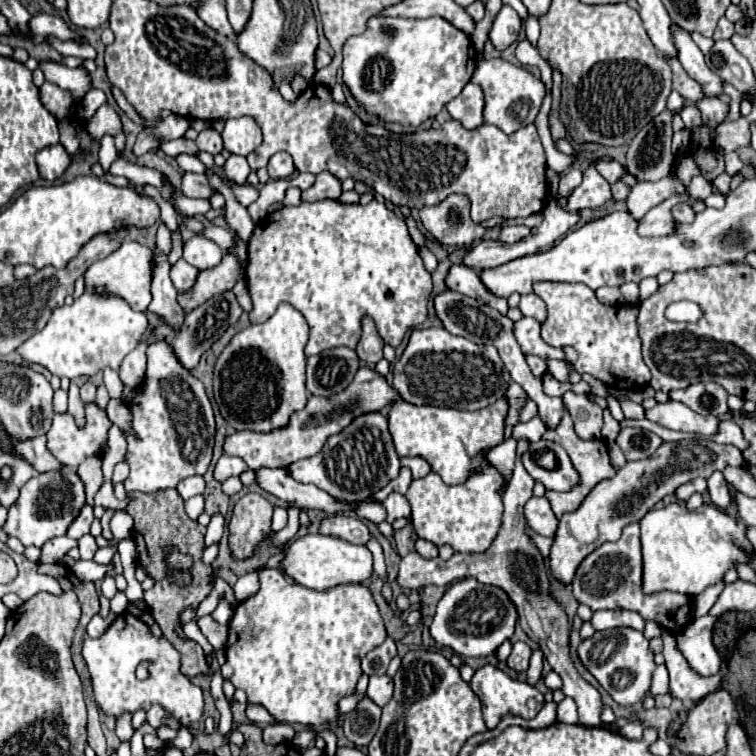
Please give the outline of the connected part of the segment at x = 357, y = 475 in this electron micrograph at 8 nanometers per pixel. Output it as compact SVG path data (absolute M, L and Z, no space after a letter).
M382 413L356 417L356 421L348 425L348 429L332 435L318 455L290 465L290 475L296 481L312 483L342 501L368 501L376 491L384 489L392 479L396 479L398 473L400 457L394 451L392 437L388 433L388 421L386 417L382 417Z

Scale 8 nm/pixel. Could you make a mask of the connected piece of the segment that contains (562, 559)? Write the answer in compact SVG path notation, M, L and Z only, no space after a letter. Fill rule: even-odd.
M680 441L680 443L662 443L660 449L644 461L628 461L616 477L596 485L580 507L572 513L566 513L560 519L554 543L550 549L550 571L556 581L562 585L572 583L578 565L606 541L618 541L626 525L638 523L664 495L674 495L674 491L696 479L708 479L714 471L724 471L726 465L742 465L744 455L734 445L718 445L714 441Z

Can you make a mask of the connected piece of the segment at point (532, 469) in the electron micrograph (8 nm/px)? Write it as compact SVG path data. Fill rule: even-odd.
M538 441L538 443L530 443L528 447L528 453L524 453L522 457L524 461L524 467L526 471L534 477L534 481L540 481L546 489L552 489L552 491L570 491L578 485L580 477L578 477L578 471L574 469L568 453L564 451L562 445L554 443L554 441ZM542 451L554 451L556 459L558 459L558 469L556 471L548 471L544 467L538 465L538 457L542 455Z

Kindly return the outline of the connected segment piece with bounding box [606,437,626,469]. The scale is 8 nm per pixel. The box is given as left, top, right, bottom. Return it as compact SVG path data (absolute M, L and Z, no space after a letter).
M610 437L610 441L606 441L606 445L608 445L608 451L610 451L610 461L612 461L612 465L614 465L616 469L620 469L620 467L626 463L626 457L624 457L622 449L614 443L612 437Z

